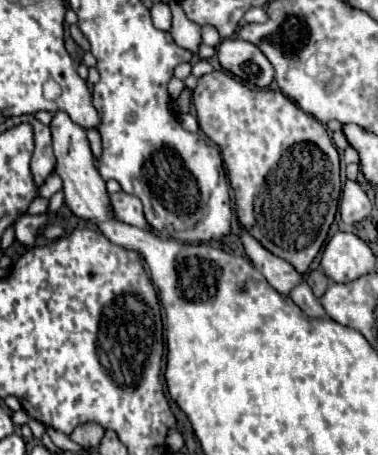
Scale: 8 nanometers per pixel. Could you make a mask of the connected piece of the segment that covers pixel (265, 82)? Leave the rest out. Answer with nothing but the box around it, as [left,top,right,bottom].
[216,38,274,88]

